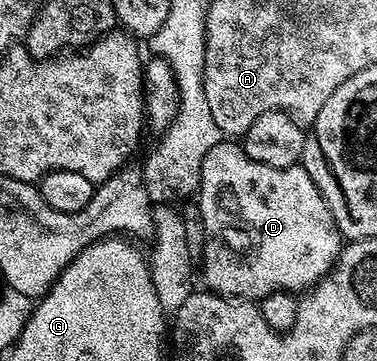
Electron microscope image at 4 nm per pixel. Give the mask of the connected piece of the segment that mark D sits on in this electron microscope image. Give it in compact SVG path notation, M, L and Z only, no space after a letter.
M223 139L201 164L201 187L199 190L199 216L205 224L205 248L199 273L205 276L204 288L211 293L228 295L254 303L272 293L308 291L333 270L337 256L341 254L343 240L337 230L337 221L325 202L313 177L298 163L280 169L255 163L233 139Z

